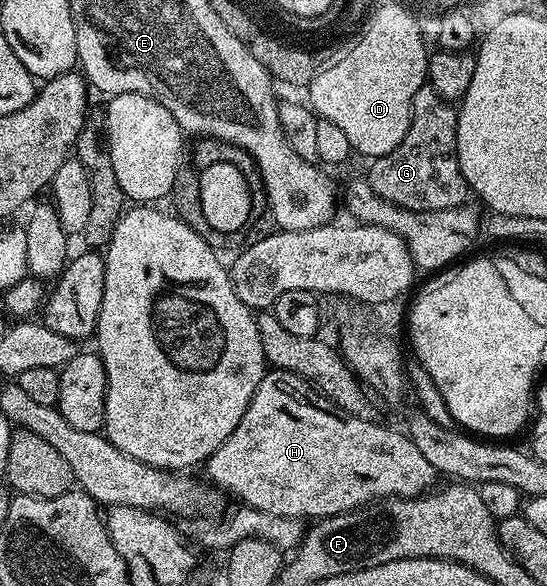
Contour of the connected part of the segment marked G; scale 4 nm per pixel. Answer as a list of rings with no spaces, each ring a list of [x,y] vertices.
[[[428,83],[415,91],[411,123],[403,143],[387,155],[372,158],[370,165],[367,180],[375,195],[416,213],[464,205],[471,193],[457,158],[457,109]]]

